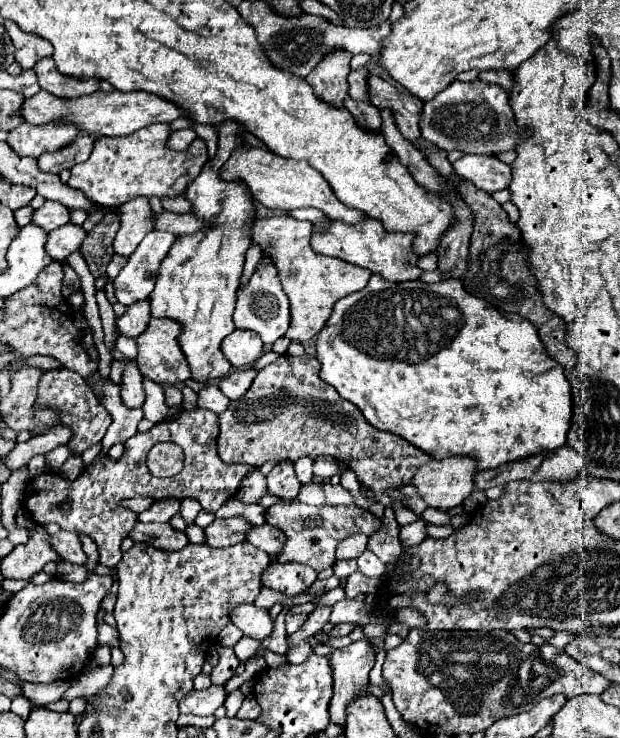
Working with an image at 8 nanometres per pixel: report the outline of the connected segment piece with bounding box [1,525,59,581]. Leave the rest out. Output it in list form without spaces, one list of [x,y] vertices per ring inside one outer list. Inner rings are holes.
[[[37,525],[37,531],[25,545],[17,545],[7,557],[1,559],[1,573],[9,579],[29,579],[39,573],[45,563],[59,561],[57,551],[47,539],[47,529]]]

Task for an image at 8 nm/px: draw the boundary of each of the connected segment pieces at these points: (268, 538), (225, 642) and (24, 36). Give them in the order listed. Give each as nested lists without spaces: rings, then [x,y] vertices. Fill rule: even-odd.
[[[267,523],[261,527],[253,527],[253,531],[249,531],[249,543],[255,545],[257,549],[267,551],[273,561],[281,555],[285,541],[287,541],[285,533],[281,533],[281,529],[271,527]]]
[[[227,625],[227,627],[219,633],[219,643],[221,643],[223,647],[235,647],[235,643],[237,643],[241,637],[243,637],[241,629],[237,629],[237,627],[233,627],[233,625]]]
[[[5,21],[3,27],[9,31],[9,37],[15,45],[15,59],[23,69],[31,69],[39,59],[49,57],[53,53],[53,47],[49,41],[45,41],[33,33],[21,31],[17,27],[17,23]]]

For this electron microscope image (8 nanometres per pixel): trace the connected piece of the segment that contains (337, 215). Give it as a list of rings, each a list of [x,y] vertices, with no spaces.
[[[239,147],[237,151],[233,151],[231,159],[223,167],[223,179],[245,181],[251,195],[257,201],[261,201],[265,207],[271,207],[271,209],[293,211],[293,209],[299,209],[299,207],[315,207],[315,209],[321,209],[331,219],[339,219],[339,221],[349,223],[349,225],[355,225],[355,223],[361,223],[361,221],[367,219],[361,211],[343,205],[335,197],[333,189],[323,179],[323,175],[317,173],[313,167],[309,167],[307,163],[301,163],[301,161],[291,161],[291,159],[279,157],[279,155],[275,155],[271,151],[265,151],[265,149]]]

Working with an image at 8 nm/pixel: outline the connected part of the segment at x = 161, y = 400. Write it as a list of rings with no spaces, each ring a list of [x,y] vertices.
[[[143,377],[143,389],[147,393],[147,399],[145,399],[145,405],[143,405],[143,415],[153,423],[163,421],[167,417],[169,409],[171,409],[165,401],[163,387],[159,383],[153,383],[153,381]]]

